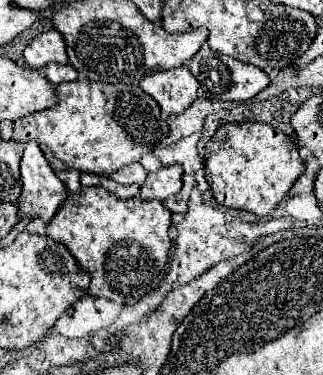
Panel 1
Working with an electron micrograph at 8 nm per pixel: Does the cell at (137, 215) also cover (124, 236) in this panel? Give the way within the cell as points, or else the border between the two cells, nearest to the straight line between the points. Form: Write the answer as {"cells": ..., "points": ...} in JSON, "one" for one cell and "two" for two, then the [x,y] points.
{"cells":"one","points":[[129,226]]}

